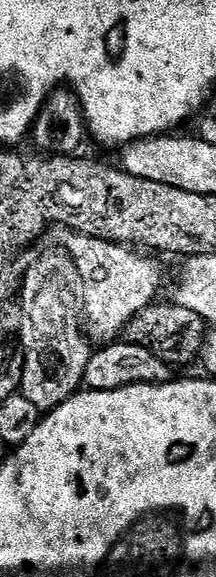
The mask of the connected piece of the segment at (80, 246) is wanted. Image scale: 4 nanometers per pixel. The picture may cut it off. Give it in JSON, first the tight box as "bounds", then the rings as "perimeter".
{"bounds":[66,234,160,344],"perimeter":[[[89,234],[72,236],[66,247],[66,253],[72,258],[82,276],[82,282],[87,287],[90,297],[84,303],[83,313],[86,315],[86,334],[93,343],[111,344],[124,333],[124,326],[142,312],[142,308],[153,305],[157,301],[156,293],[160,290],[160,266],[152,258],[143,258],[143,253],[129,248],[127,245],[118,242],[107,242],[98,240]]]}

